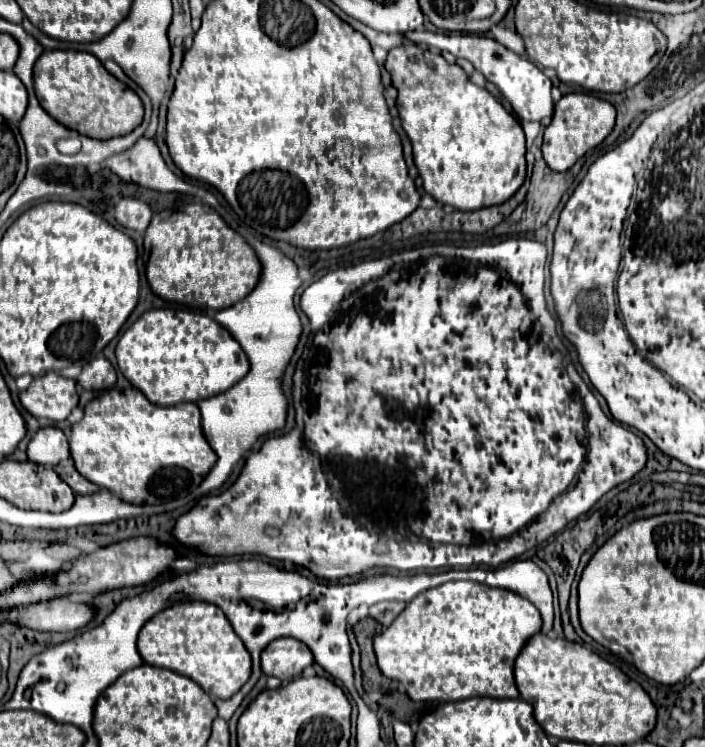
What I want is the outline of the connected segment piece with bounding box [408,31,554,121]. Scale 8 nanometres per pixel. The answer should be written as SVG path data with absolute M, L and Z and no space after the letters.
M428 31L412 33L408 37L412 37L412 41L416 41L416 43L426 43L430 47L444 49L444 51L452 53L454 57L468 59L490 83L494 83L504 93L504 97L512 103L512 107L514 107L514 111L518 113L520 119L524 119L524 121L542 121L546 117L552 117L554 101L552 101L552 95L550 95L550 89L552 89L550 79L534 63L522 59L520 55L516 55L514 51L504 47L502 43L494 41L492 37L444 35L444 33L428 33Z

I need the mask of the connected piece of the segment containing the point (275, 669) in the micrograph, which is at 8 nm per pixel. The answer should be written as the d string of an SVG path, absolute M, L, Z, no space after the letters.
M292 637L274 639L262 651L262 671L282 681L298 677L302 669L312 663L314 663L314 657L308 645Z

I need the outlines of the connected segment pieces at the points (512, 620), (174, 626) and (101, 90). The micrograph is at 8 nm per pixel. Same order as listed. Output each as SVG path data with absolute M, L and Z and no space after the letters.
M452 581L452 583L444 583L440 587L428 589L424 593L420 593L418 597L412 599L412 603L406 605L406 609L394 619L394 623L390 627L384 629L382 635L378 635L374 639L374 651L378 657L378 667L380 671L388 677L388 679L396 679L406 687L406 693L412 701L462 701L468 697L500 697L500 699L516 699L520 697L518 689L516 689L516 681L514 681L514 661L518 657L518 653L522 651L522 647L528 643L530 637L534 637L536 633L540 633L542 629L542 617L538 613L538 609L524 597L520 597L518 593L512 593L508 589L492 589L488 585L480 585L474 581Z
M206 601L176 603L152 617L138 635L144 663L176 671L196 681L208 695L228 699L250 677L250 653L220 607Z
M44 51L34 65L34 89L42 109L56 117L68 129L80 135L108 139L120 137L136 129L144 115L140 97L114 75L90 53L80 51Z

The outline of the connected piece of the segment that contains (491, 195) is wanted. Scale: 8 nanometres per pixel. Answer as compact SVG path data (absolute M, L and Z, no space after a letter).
M404 43L388 51L386 69L398 91L396 103L402 127L412 141L414 163L428 195L458 211L478 211L508 201L520 189L524 181L514 181L514 177L526 173L526 137L522 125L486 89L472 83L460 65L448 63L442 55L422 49L416 43Z

